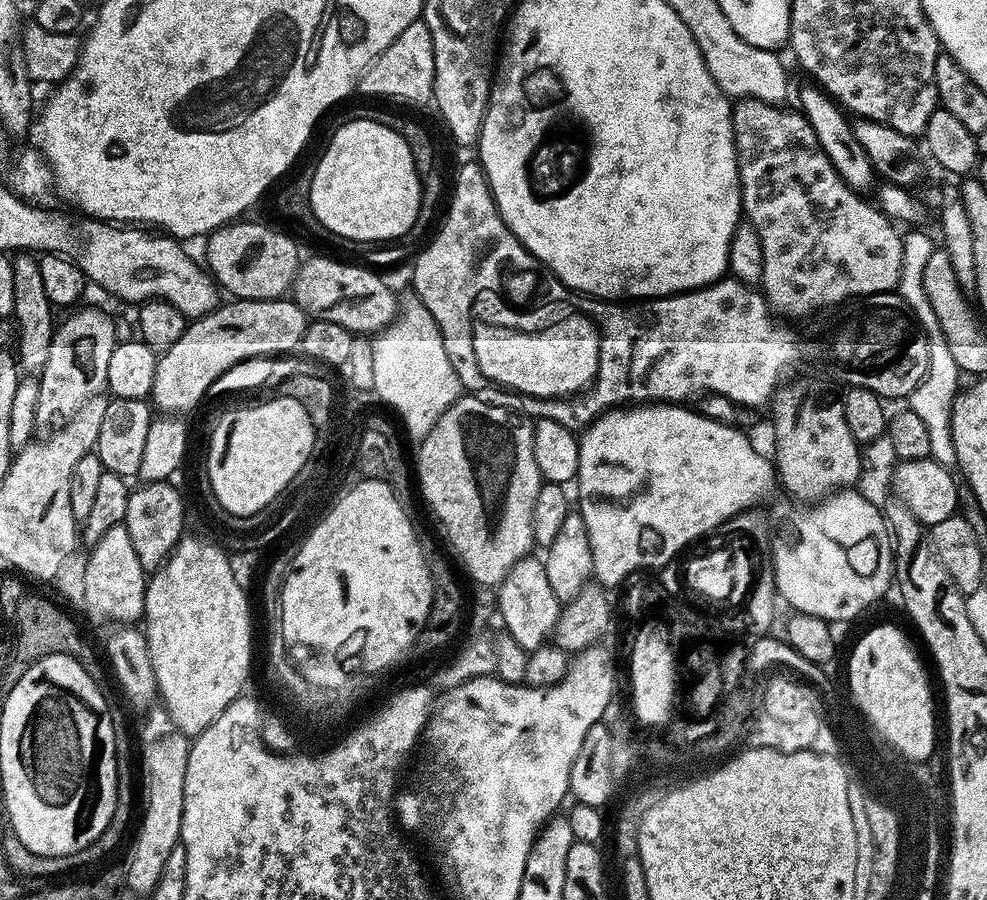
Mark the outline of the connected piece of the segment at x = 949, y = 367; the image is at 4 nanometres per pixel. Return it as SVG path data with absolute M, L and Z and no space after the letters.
M908 230L903 233L902 270L898 291L901 298L914 309L918 322L928 336L930 362L928 372L924 375L924 381L912 392L910 410L914 414L918 414L918 418L922 418L922 422L930 434L931 459L935 460L937 464L952 466L956 464L956 451L952 437L952 401L958 395L956 383L962 379L962 373L950 354L950 346L946 346L944 335L938 326L938 318L934 318L934 310L930 310L930 298L926 298L926 290L922 290L922 274L926 270L926 262L934 250L934 244L926 233L918 231L922 230Z

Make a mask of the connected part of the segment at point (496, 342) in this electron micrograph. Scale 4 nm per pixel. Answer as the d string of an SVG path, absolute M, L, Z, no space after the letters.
M583 314L564 316L541 332L515 332L496 324L472 325L472 345L476 366L485 381L493 380L504 388L524 392L525 397L568 398L571 392L583 393L596 378L600 365L600 334Z

